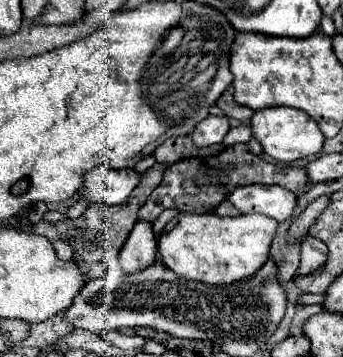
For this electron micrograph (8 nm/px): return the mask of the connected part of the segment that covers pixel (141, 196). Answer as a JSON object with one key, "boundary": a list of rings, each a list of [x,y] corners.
{"boundary":[[[156,163],[152,169],[148,169],[142,179],[140,179],[140,185],[134,189],[134,193],[130,195],[128,203],[122,207],[110,207],[110,205],[98,205],[98,203],[92,203],[80,217],[76,219],[64,219],[64,221],[58,221],[58,223],[46,223],[46,221],[40,221],[38,225],[32,225],[32,231],[38,233],[38,235],[44,235],[48,241],[66,241],[70,243],[70,247],[74,249],[74,259],[78,261],[84,261],[84,263],[98,263],[98,261],[104,261],[104,253],[106,249],[120,249],[124,245],[124,241],[128,239],[134,223],[138,221],[138,209],[144,205],[144,201],[148,199],[148,195],[160,185],[162,181],[162,173],[164,173],[164,165],[162,163]]]}

